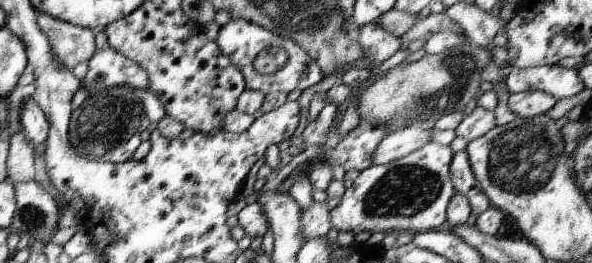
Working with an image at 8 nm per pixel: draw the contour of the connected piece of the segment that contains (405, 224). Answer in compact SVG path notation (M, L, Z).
M430 141L424 147L400 159L385 164L373 164L362 170L351 183L351 187L344 191L341 201L329 211L330 226L337 229L337 232L349 232L353 235L363 231L374 234L388 233L392 230L415 233L445 227L447 207L454 195L454 188L449 179L452 155L448 146Z

